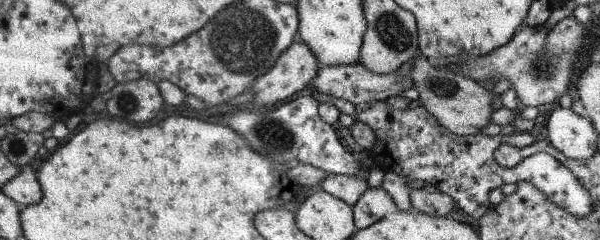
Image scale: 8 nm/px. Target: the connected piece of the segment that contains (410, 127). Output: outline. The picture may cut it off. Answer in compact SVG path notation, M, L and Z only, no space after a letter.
M385 101L358 106L354 117L375 132L377 143L369 153L382 169L395 172L409 181L435 185L441 192L450 195L459 209L473 219L481 220L490 208L488 195L492 189L521 180L530 182L531 177L537 175L535 169L543 173L541 167L529 167L523 175L523 167L503 168L495 161L494 153L500 145L524 148L535 142L528 132L514 131L508 136L498 134L492 137L482 134L460 136L444 128L423 106L390 111Z

